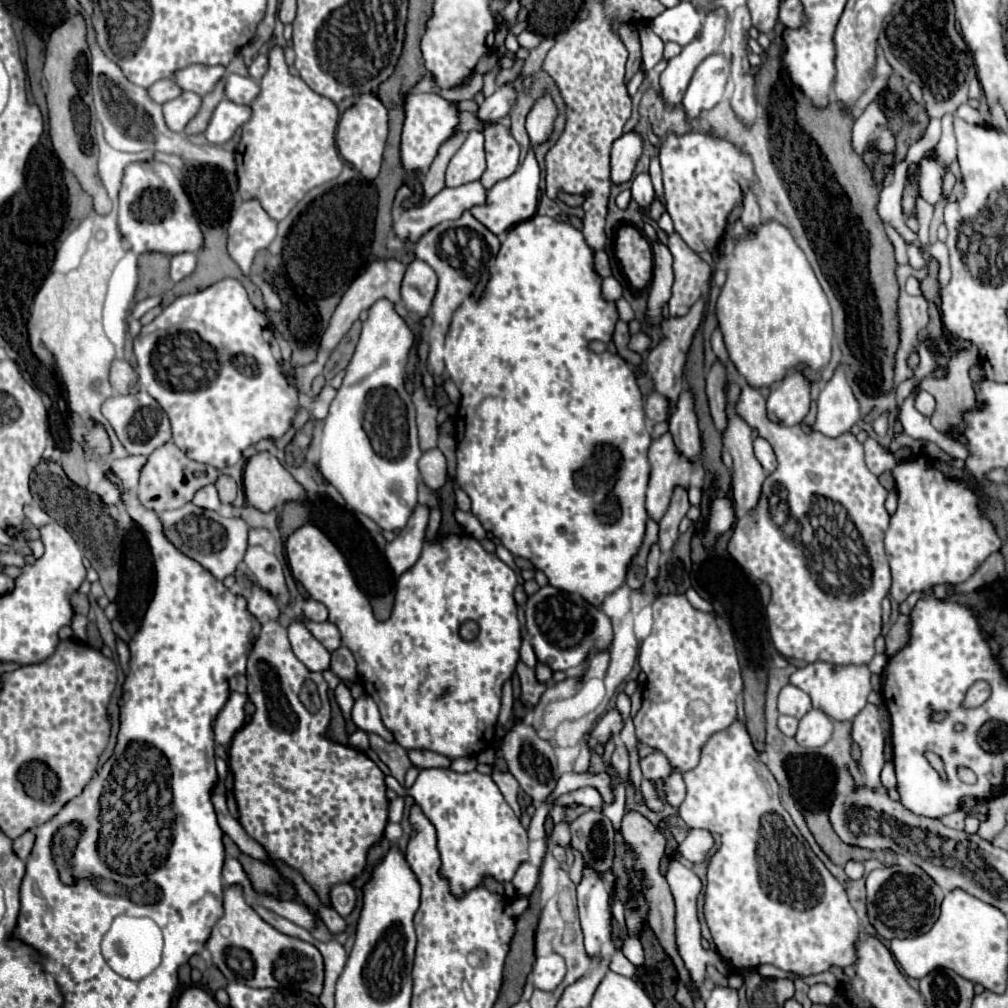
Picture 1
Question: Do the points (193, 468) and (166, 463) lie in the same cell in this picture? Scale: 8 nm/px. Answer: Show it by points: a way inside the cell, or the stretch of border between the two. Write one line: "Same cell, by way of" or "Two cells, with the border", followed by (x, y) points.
Same cell, by way of (177, 454)

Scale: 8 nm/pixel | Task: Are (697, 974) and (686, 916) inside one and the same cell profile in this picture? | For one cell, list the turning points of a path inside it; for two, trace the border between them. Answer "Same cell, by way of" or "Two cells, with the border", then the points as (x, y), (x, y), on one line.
Same cell, by way of (687, 938)

